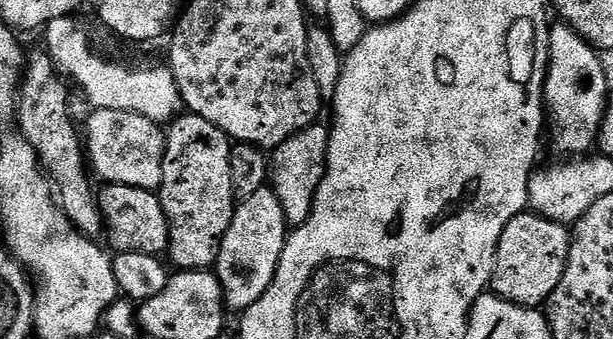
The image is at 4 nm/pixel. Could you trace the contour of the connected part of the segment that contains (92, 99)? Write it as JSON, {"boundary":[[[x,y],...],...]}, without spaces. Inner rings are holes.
{"boundary":[[[72,16],[54,20],[43,34],[48,41],[46,53],[56,63],[56,69],[65,79],[80,85],[81,92],[88,97],[89,107],[134,112],[157,124],[171,123],[185,109],[178,84],[167,65],[144,66],[141,70],[135,70],[124,62],[111,62],[100,54],[92,54],[92,42],[88,39],[87,32],[80,30],[76,20]]]}

